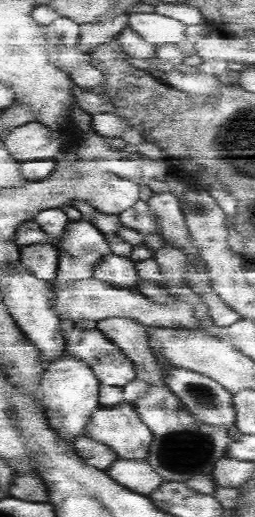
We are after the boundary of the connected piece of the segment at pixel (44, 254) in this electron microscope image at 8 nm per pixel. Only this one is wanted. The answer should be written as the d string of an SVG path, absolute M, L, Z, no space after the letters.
M50 240L20 245L20 263L37 278L54 280L59 270L59 249Z

